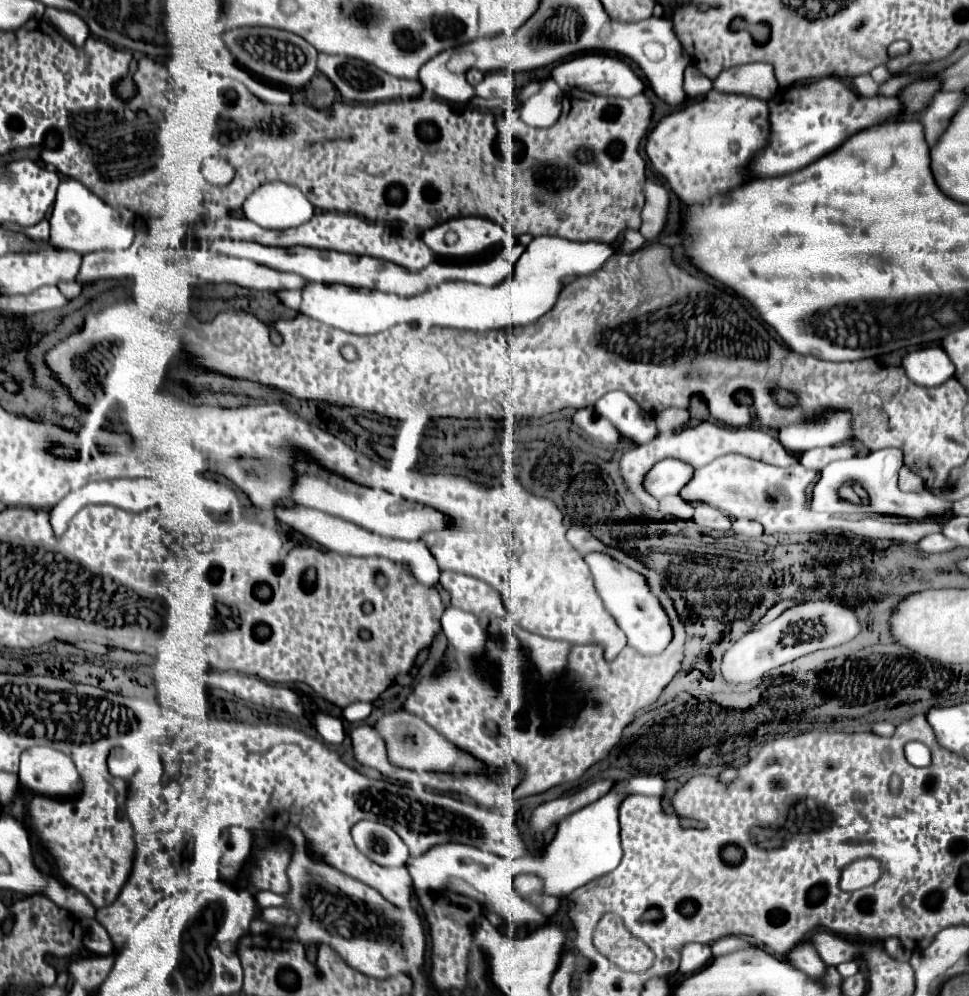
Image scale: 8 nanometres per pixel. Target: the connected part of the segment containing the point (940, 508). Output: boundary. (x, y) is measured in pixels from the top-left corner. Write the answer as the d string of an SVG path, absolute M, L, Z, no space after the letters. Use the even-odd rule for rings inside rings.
M879 449L875 453L869 453L865 457L851 457L843 461L833 461L821 471L821 479L817 481L813 489L813 499L811 507L815 511L825 511L825 513L859 513L859 511L873 511L873 513L889 513L889 515L899 515L899 517L909 517L909 519L927 519L931 515L945 515L951 511L951 501L945 497L935 497L929 495L927 491L919 493L905 493L899 489L897 479L899 479L899 469L903 467L903 453L899 449ZM847 481L859 481L861 487L869 495L867 505L855 505L839 497L837 489L847 483Z

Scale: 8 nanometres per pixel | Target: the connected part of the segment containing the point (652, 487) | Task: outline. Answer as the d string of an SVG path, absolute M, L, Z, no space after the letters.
M663 459L647 473L647 491L661 499L665 495L677 495L693 477L693 467L679 459Z

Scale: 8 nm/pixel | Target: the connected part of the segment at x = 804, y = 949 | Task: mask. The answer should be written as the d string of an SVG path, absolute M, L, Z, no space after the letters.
M803 943L795 949L791 949L787 953L787 957L799 971L809 975L811 979L819 979L819 977L825 975L825 963L819 959L817 951L809 943Z

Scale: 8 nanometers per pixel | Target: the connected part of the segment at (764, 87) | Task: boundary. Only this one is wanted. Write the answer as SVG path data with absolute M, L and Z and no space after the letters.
M751 63L721 71L721 75L713 79L713 89L723 93L745 93L769 101L775 97L779 85L771 71L771 65Z

